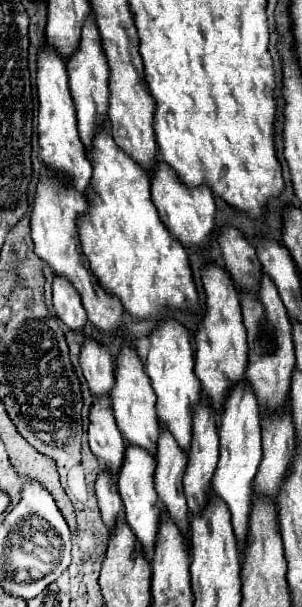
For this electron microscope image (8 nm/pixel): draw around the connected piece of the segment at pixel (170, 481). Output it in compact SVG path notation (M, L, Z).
M159 422L159 440L157 440L157 470L155 470L155 490L161 504L169 510L175 524L189 536L189 512L185 494L181 490L181 480L187 466L187 454L173 442L173 434L165 430Z

